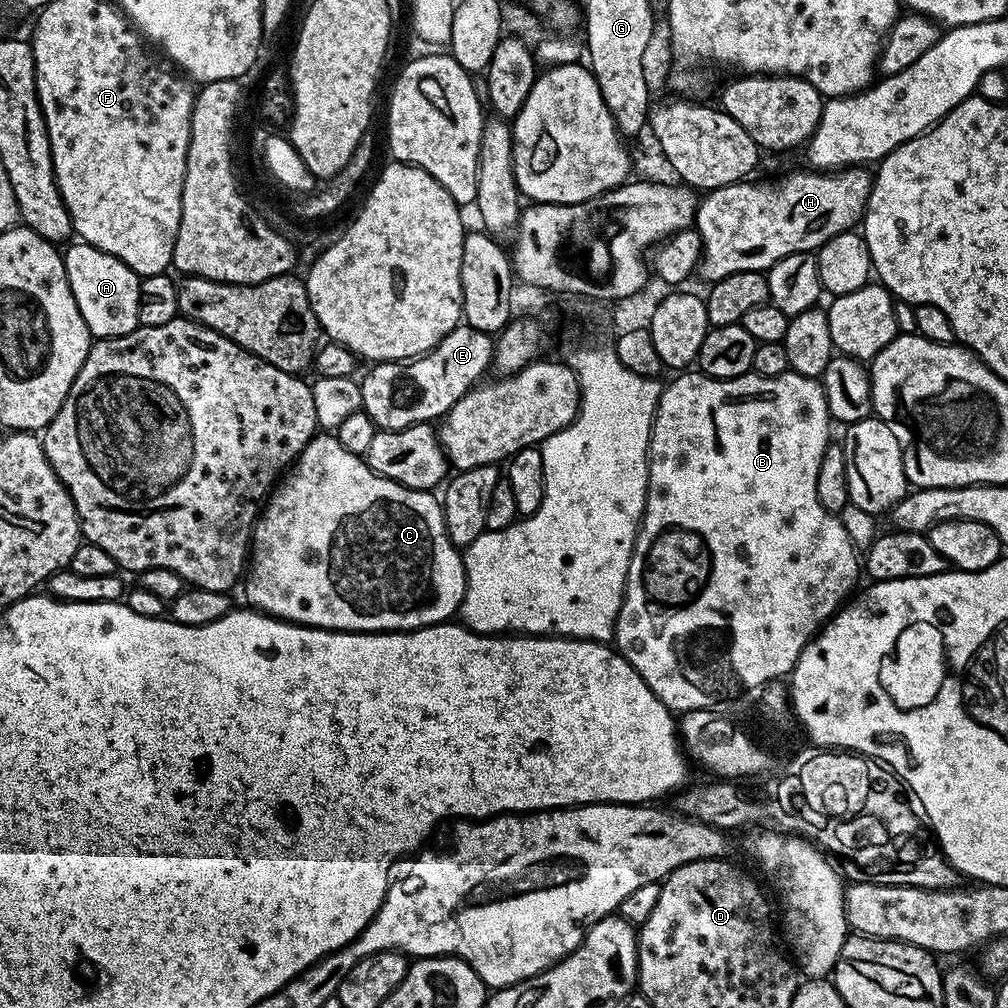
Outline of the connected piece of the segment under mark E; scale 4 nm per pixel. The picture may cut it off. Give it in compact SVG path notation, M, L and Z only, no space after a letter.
M459 323L438 346L412 360L386 360L376 362L359 381L362 411L380 430L402 430L415 424L427 424L443 418L448 411L481 383L487 368L494 364L494 340L482 330L474 330Z

